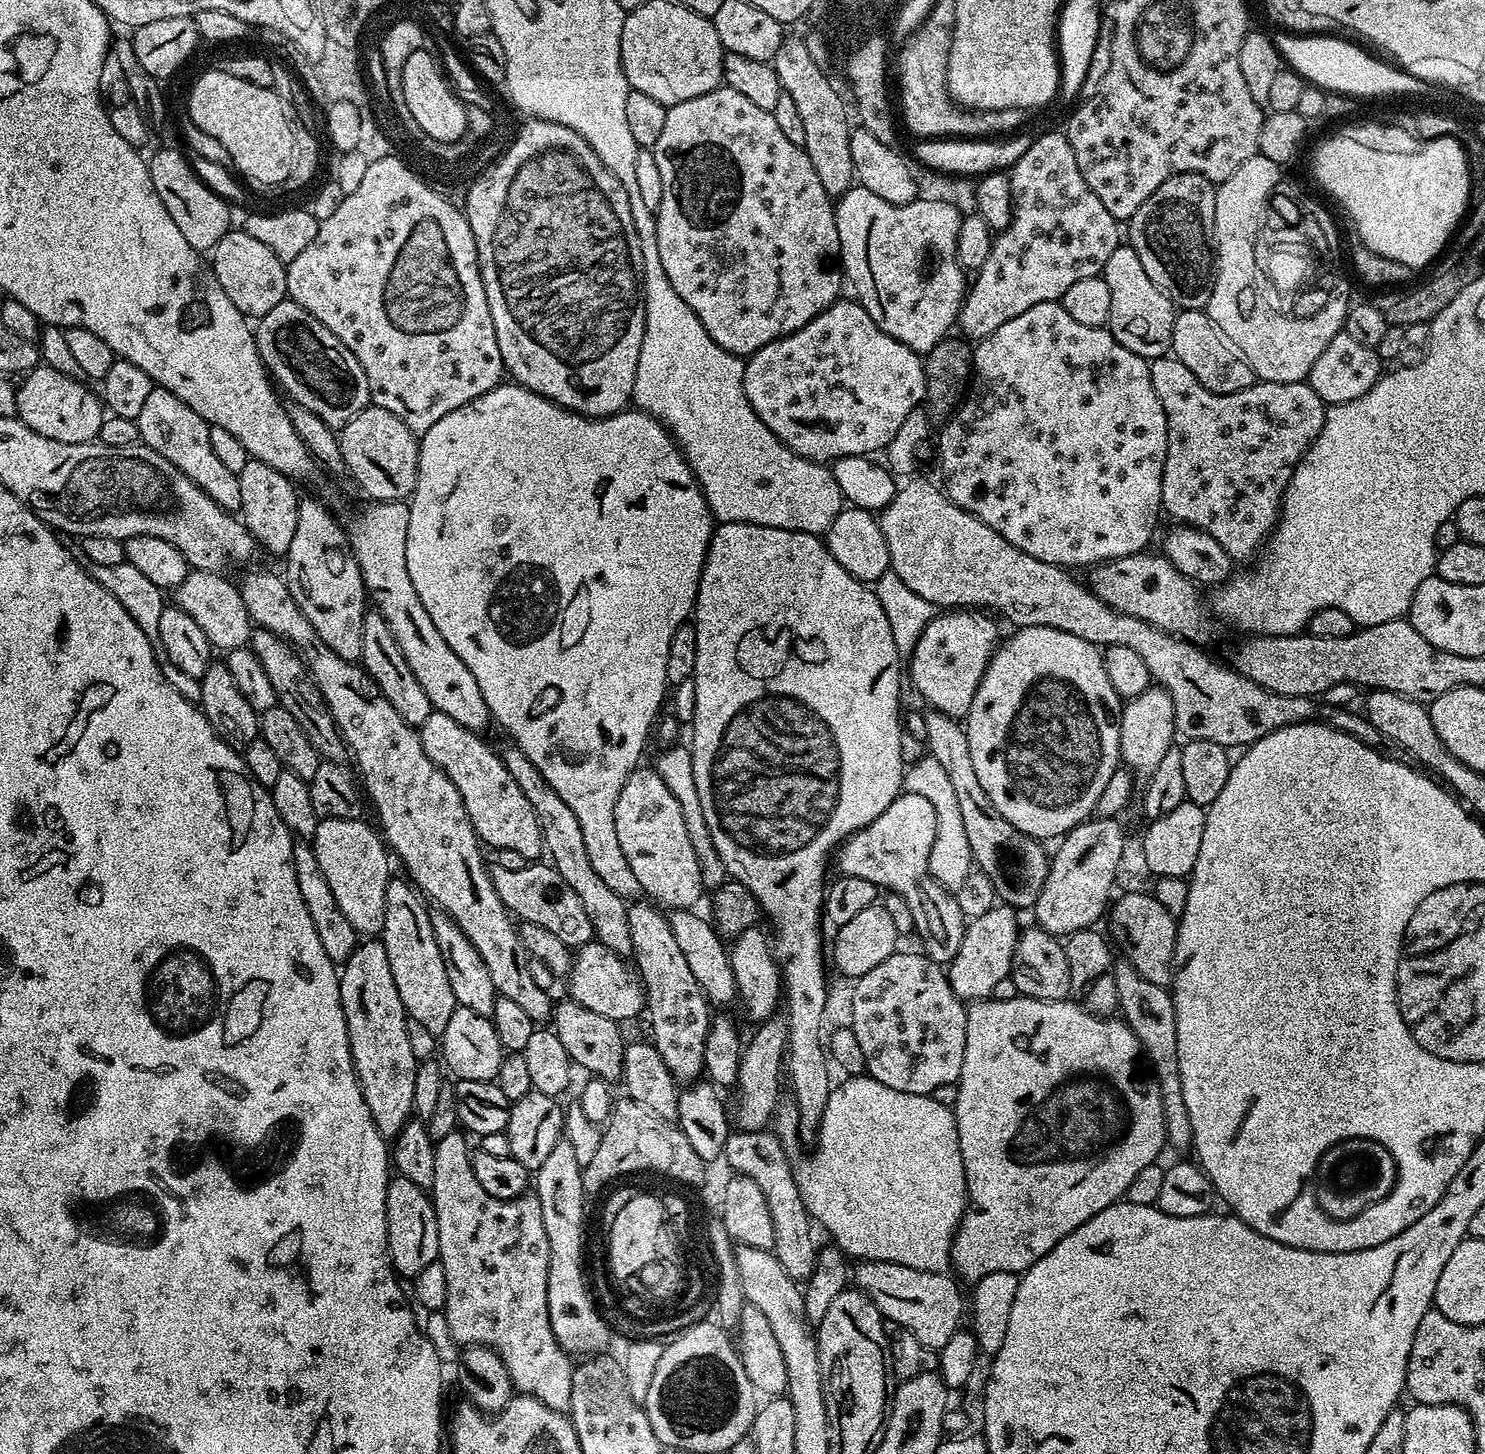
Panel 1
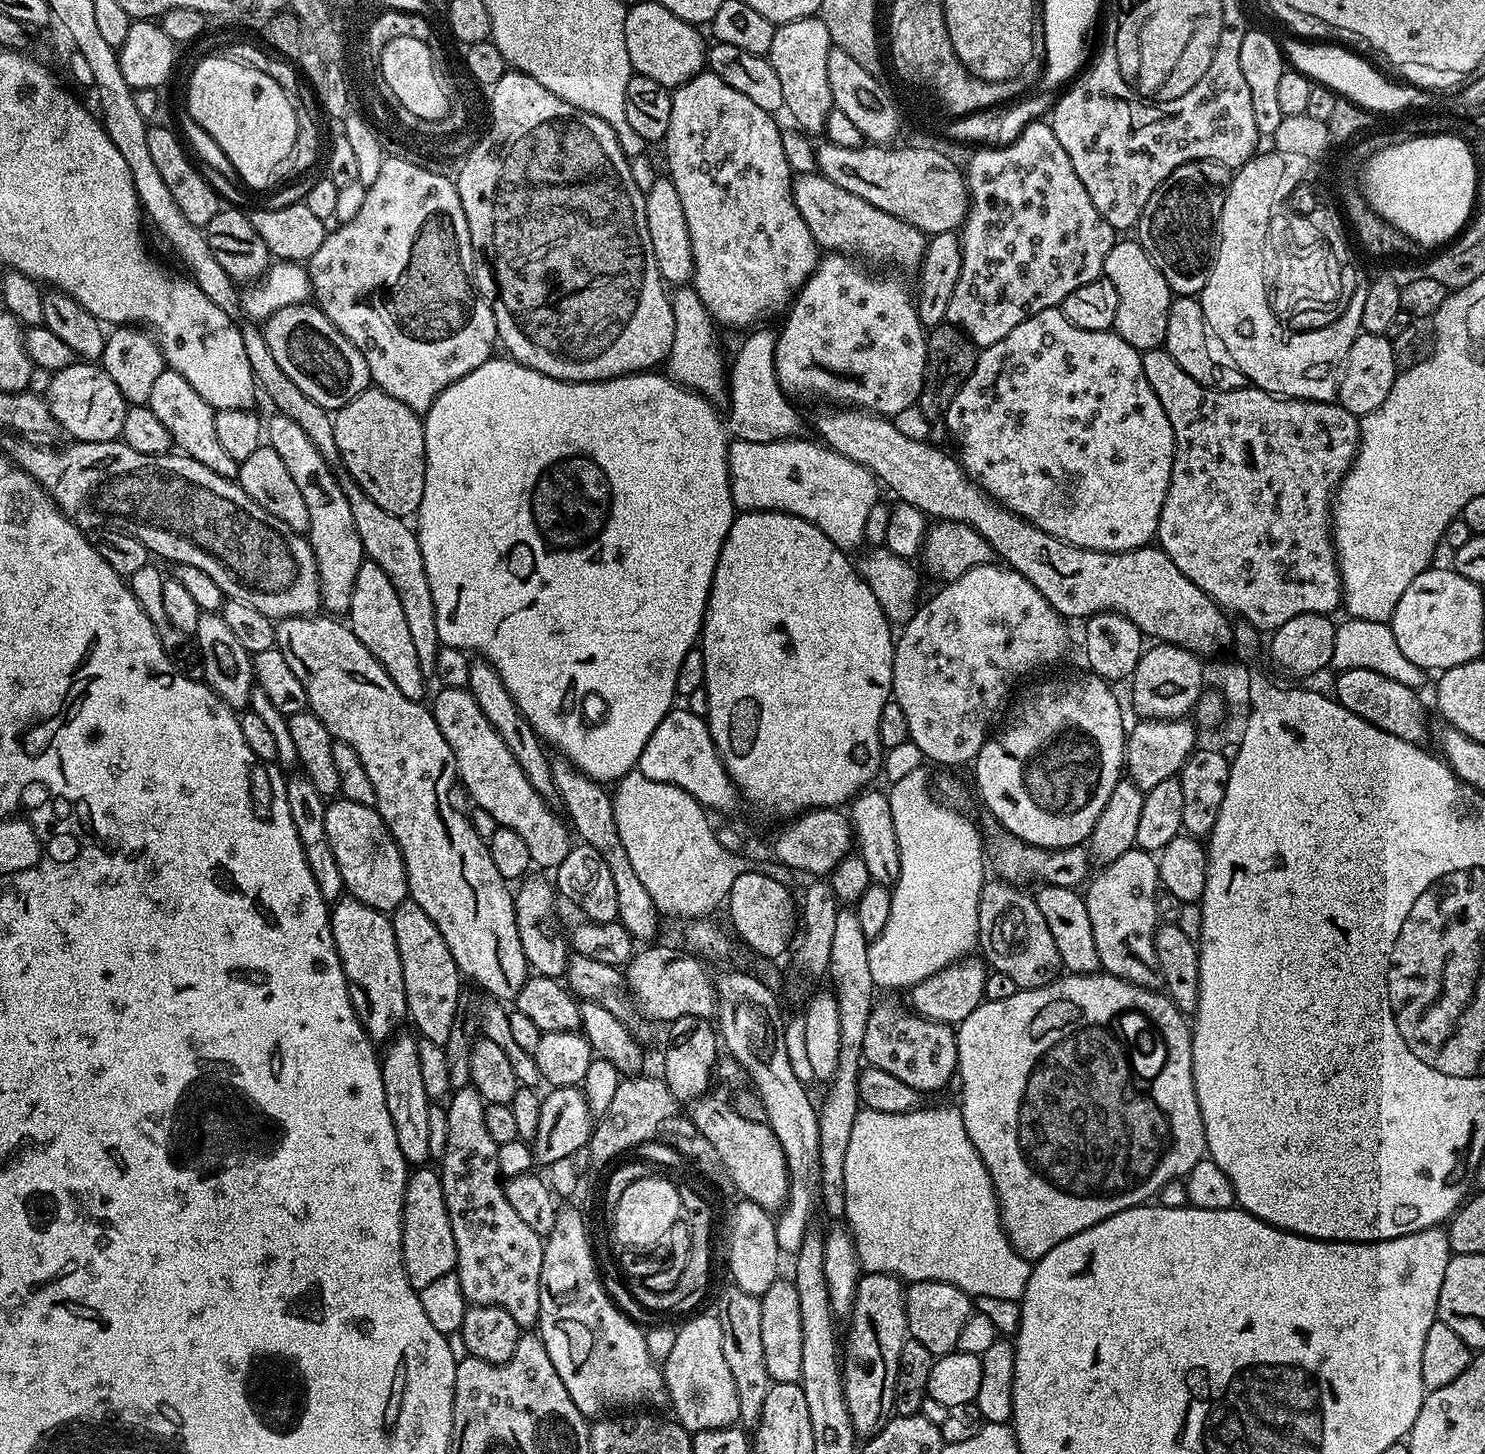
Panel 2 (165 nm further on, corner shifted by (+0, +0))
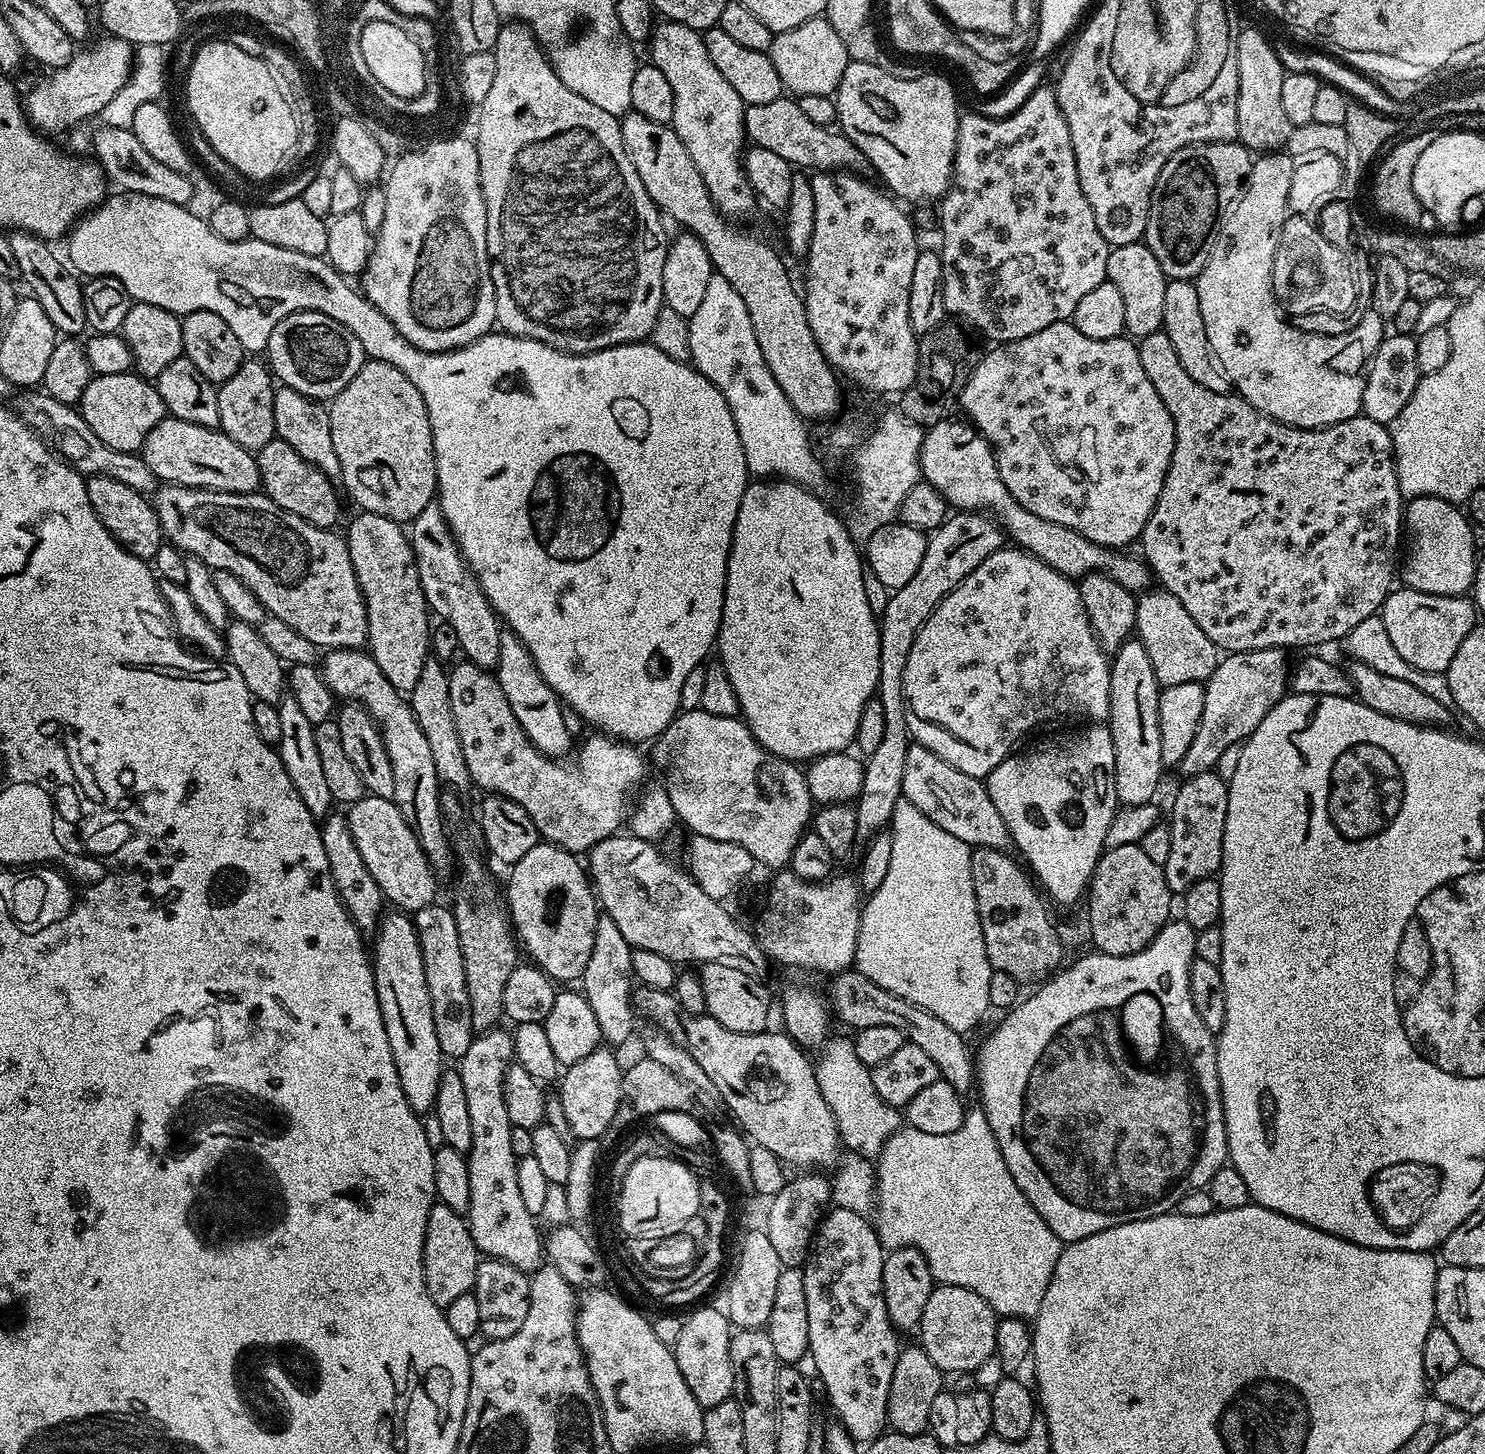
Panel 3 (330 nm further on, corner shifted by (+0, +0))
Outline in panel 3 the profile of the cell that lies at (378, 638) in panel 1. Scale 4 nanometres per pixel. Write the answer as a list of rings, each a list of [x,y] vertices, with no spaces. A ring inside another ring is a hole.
[[[361,511],[348,524],[346,539],[350,550],[350,562],[354,562],[354,574],[358,578],[358,586],[362,590],[362,598],[366,606],[366,622],[368,623],[367,651],[372,653],[374,662],[378,662],[378,670],[386,674],[386,682],[394,686],[394,690],[401,694],[410,694],[422,675],[422,666],[430,658],[428,643],[432,640],[432,632],[428,629],[428,616],[430,609],[422,582],[418,578],[416,559],[412,553],[410,536],[404,532],[399,523],[385,516],[379,516],[373,512]]]

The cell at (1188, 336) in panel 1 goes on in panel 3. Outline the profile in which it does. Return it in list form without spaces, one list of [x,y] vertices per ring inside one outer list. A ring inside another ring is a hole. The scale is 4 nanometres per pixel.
[[[1169,280],[1166,286],[1164,309],[1162,310],[1163,332],[1170,338],[1174,351],[1178,354],[1178,362],[1198,382],[1198,386],[1206,386],[1206,390],[1228,392],[1230,381],[1226,370],[1222,370],[1222,362],[1212,353],[1210,338],[1206,338],[1206,326],[1202,322],[1202,306],[1198,303],[1198,290],[1190,280]]]

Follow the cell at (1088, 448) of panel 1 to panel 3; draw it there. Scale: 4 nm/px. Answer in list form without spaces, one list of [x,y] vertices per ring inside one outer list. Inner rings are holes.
[[[1064,320],[1056,322],[1056,328],[1048,326],[1048,332],[1040,332],[1040,336],[1032,336],[1032,340],[1020,340],[1016,344],[1011,340],[1005,344],[989,347],[988,360],[976,368],[976,376],[970,376],[966,386],[960,392],[958,404],[964,407],[963,415],[975,428],[984,428],[992,440],[996,440],[996,448],[1000,448],[1000,469],[998,474],[1002,482],[1006,482],[1006,490],[1014,494],[1016,501],[1030,514],[1038,514],[1038,518],[1046,518],[1046,522],[1058,522],[1058,526],[1070,526],[1078,534],[1090,538],[1090,542],[1101,544],[1104,548],[1123,549],[1123,544],[1132,544],[1141,539],[1144,527],[1158,502],[1158,494],[1162,494],[1162,482],[1166,478],[1166,470],[1172,465],[1172,455],[1176,445],[1174,434],[1174,418],[1170,418],[1170,410],[1166,410],[1166,402],[1158,398],[1158,390],[1154,390],[1150,378],[1146,378],[1146,370],[1142,370],[1142,358],[1138,358],[1136,344],[1131,339],[1118,338],[1086,338],[1082,330],[1071,324],[1064,328]]]

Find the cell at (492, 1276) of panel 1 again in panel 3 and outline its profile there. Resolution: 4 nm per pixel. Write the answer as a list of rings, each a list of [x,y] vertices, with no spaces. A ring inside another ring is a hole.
[[[493,1026],[489,1032],[473,1035],[470,1050],[462,1054],[458,1062],[458,1071],[462,1074],[462,1086],[466,1090],[466,1106],[470,1110],[470,1150],[467,1152],[468,1173],[470,1174],[470,1202],[466,1219],[468,1229],[474,1238],[474,1246],[479,1250],[481,1257],[510,1262],[518,1270],[533,1273],[542,1263],[542,1232],[536,1229],[537,1217],[526,1210],[522,1203],[522,1193],[518,1190],[517,1157],[514,1154],[514,1145],[510,1143],[512,1123],[506,1115],[506,1098],[504,1097],[504,1079],[506,1070],[514,1063],[512,1055],[512,1033],[503,1027]]]

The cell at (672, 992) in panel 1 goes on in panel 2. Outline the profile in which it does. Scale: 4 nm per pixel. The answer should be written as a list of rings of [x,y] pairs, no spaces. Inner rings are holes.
[[[563,758],[552,760],[554,786],[559,801],[564,802],[567,819],[574,829],[575,835],[585,844],[592,844],[602,854],[602,858],[610,866],[610,874],[614,874],[614,894],[616,895],[616,914],[620,924],[629,931],[630,935],[640,942],[652,942],[657,939],[656,931],[660,928],[662,916],[657,911],[650,894],[642,886],[641,879],[634,874],[630,866],[629,855],[622,846],[619,838],[618,826],[615,825],[613,797],[598,780],[592,780],[582,774],[571,762]],[[572,819],[572,820],[571,820]],[[576,827],[576,828],[575,828]],[[580,835],[580,836],[579,836]],[[656,936],[656,937],[655,937]],[[644,940],[644,941],[641,941]]]

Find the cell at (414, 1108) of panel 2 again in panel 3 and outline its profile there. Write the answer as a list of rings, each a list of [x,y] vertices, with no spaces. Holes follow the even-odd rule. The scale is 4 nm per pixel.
[[[399,910],[385,911],[374,939],[376,949],[373,947],[370,952],[372,973],[386,1038],[390,1042],[390,1054],[394,1054],[394,1070],[398,1070],[398,1082],[402,1082],[406,1102],[410,1102],[417,1114],[428,1114],[436,1107],[438,1082],[444,1073],[446,1058],[442,1046],[438,1046],[438,1034],[434,1030],[426,966],[422,966],[422,946],[418,942],[413,917]]]

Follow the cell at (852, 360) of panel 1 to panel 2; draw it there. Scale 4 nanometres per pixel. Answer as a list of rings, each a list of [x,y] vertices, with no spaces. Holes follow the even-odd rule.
[[[824,254],[820,257],[812,277],[800,287],[795,300],[792,301],[783,317],[784,329],[779,329],[776,338],[776,374],[780,383],[780,388],[785,394],[797,392],[800,396],[817,396],[820,402],[831,402],[836,406],[851,406],[853,408],[863,408],[869,412],[876,412],[880,416],[895,418],[902,410],[911,409],[917,403],[922,394],[924,385],[924,371],[926,370],[926,354],[928,353],[928,341],[926,339],[926,329],[920,323],[913,293],[908,292],[908,288],[900,280],[895,280],[892,276],[868,276],[864,268],[865,265],[859,259],[848,254]]]

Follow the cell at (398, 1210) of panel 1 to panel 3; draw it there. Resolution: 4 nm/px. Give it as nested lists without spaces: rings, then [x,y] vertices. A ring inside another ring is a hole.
[[[439,1202],[433,1204],[430,1216],[426,1218],[426,1238],[424,1239],[424,1277],[426,1278],[426,1290],[430,1298],[438,1307],[445,1309],[454,1298],[471,1292],[476,1285],[476,1271],[482,1257],[474,1246],[474,1238],[468,1229],[467,1219],[461,1213],[450,1210],[450,1206]]]

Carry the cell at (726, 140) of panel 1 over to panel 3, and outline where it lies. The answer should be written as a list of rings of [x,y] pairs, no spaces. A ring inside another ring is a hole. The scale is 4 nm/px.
[[[661,19],[653,27],[651,44],[650,63],[662,70],[670,86],[674,86],[674,118],[670,127],[676,131],[678,138],[682,138],[682,146],[686,146],[690,162],[698,166],[698,174],[702,174],[702,182],[706,182],[706,190],[710,190],[717,212],[733,221],[743,221],[743,216],[750,215],[758,205],[756,191],[744,173],[742,159],[746,151],[746,105],[730,87],[730,82],[722,78],[714,62],[710,62],[701,33],[690,26],[682,26],[682,22]]]

